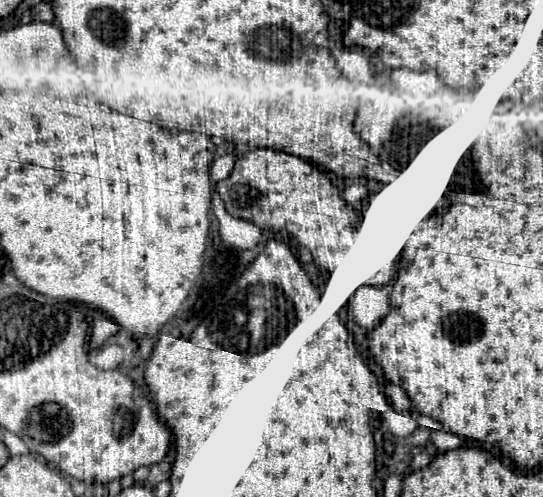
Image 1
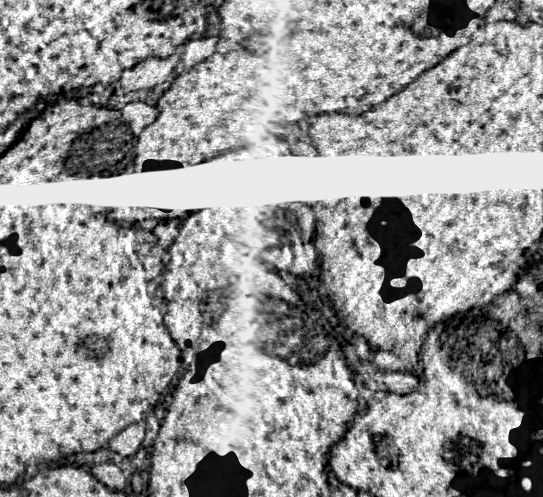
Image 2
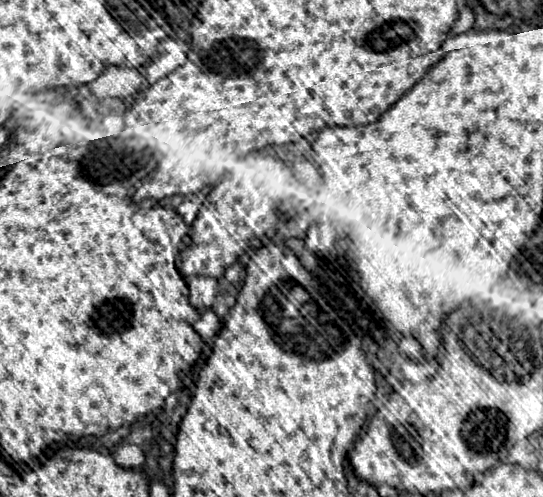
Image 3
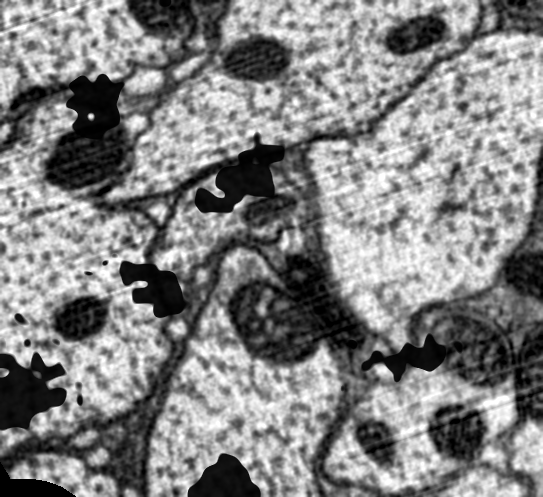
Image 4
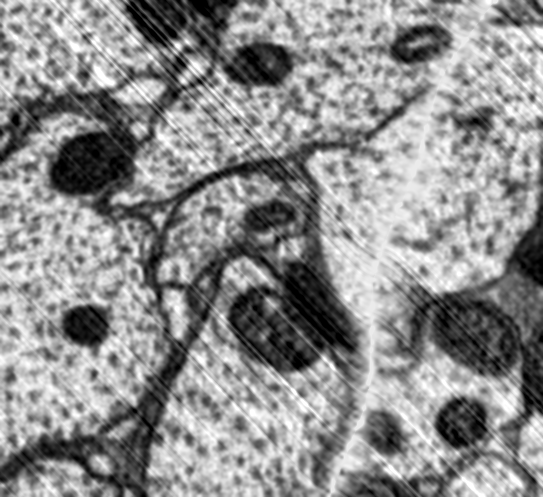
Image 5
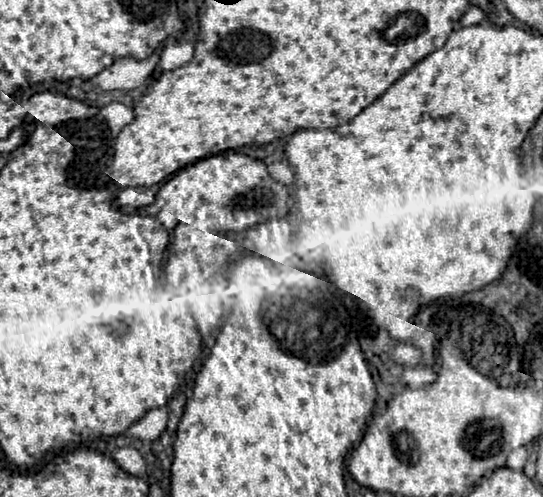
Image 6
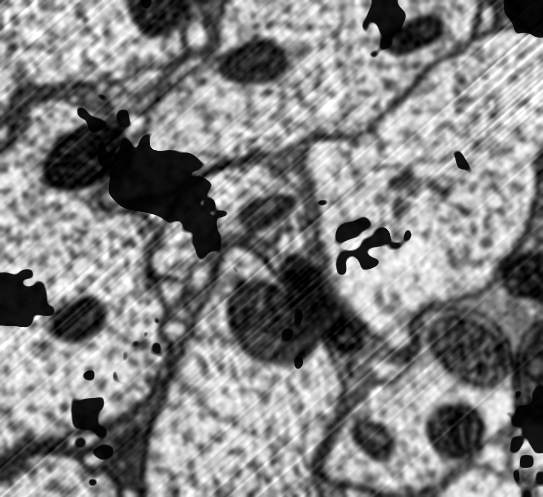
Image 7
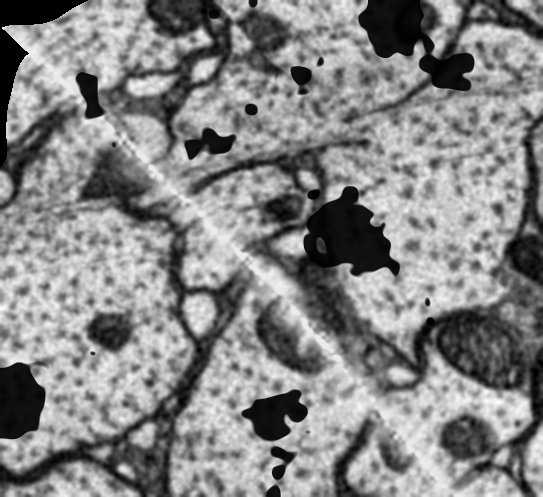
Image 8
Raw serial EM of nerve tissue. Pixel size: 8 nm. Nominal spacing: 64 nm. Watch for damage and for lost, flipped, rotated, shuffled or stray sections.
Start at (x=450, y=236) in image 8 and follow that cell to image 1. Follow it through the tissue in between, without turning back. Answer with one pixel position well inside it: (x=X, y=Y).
(x=94, y=210)

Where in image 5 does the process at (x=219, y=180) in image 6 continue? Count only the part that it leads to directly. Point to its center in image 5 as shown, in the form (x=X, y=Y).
(x=252, y=207)

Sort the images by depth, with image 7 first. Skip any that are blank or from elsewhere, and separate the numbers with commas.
7, 4, 3, 5, 6, 2, 8, 1

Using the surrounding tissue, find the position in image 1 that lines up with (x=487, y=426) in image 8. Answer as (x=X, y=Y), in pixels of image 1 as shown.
(x=27, y=411)

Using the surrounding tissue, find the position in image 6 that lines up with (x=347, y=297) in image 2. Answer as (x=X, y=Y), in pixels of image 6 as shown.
(x=340, y=266)

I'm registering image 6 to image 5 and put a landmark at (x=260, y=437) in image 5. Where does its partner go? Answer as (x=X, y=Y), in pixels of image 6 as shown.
(x=285, y=434)

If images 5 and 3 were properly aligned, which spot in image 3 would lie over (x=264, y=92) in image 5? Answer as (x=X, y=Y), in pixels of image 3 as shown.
(x=240, y=83)

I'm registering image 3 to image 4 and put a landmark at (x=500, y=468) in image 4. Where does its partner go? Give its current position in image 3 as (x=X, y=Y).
(x=527, y=468)

